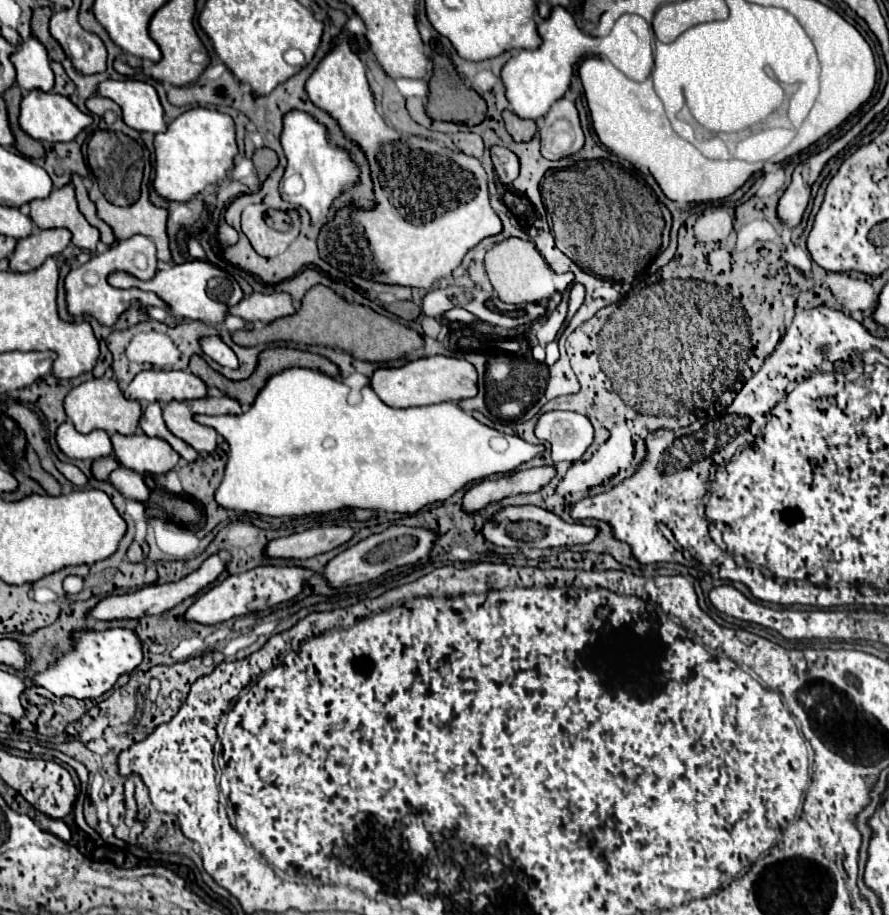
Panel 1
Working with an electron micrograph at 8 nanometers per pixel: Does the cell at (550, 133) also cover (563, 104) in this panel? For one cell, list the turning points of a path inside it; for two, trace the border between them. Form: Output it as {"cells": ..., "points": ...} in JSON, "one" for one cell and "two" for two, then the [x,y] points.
{"cells":"one","points":[[552,118]]}

